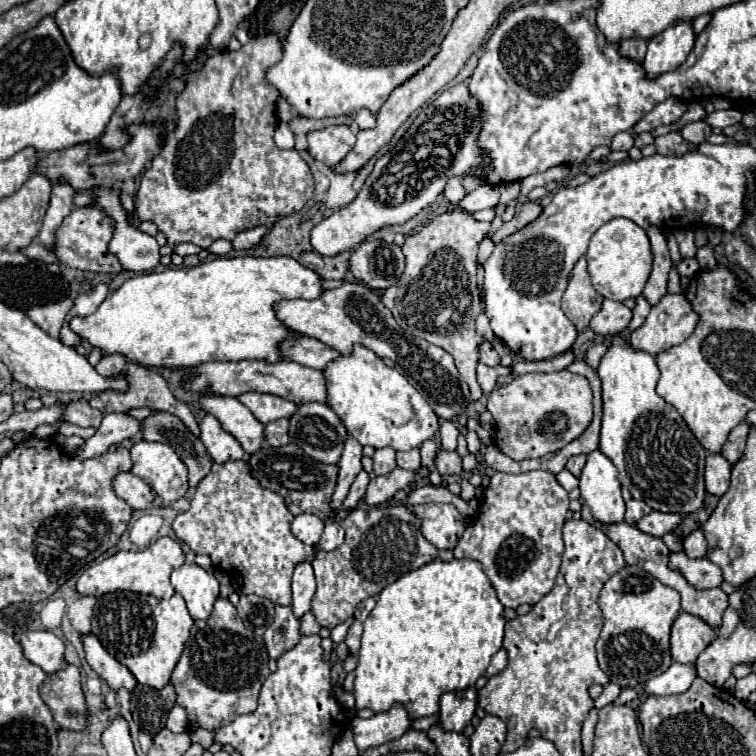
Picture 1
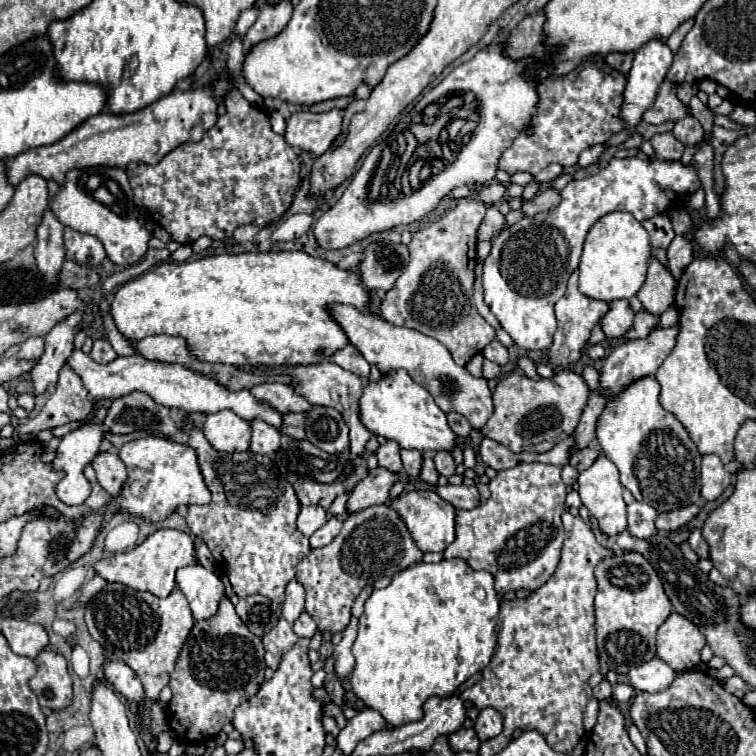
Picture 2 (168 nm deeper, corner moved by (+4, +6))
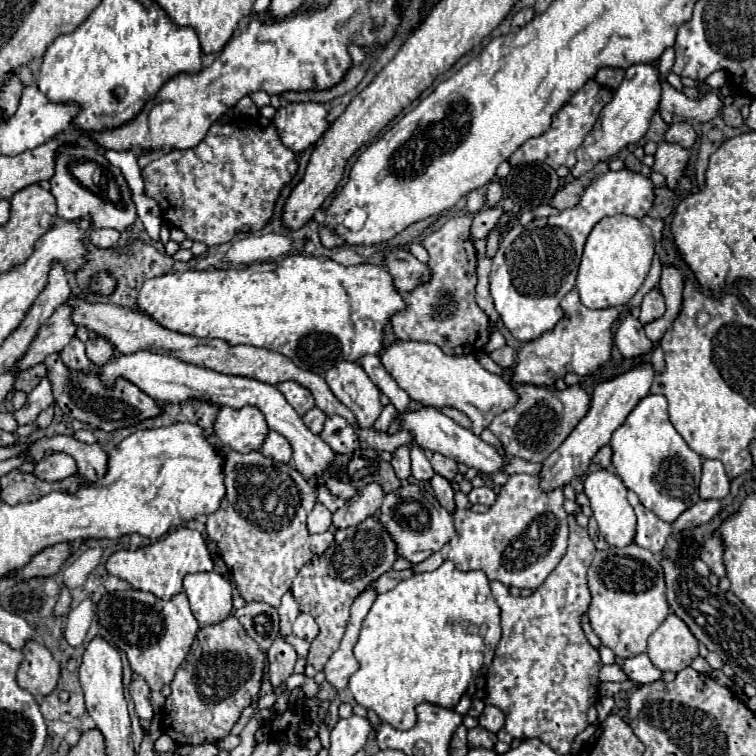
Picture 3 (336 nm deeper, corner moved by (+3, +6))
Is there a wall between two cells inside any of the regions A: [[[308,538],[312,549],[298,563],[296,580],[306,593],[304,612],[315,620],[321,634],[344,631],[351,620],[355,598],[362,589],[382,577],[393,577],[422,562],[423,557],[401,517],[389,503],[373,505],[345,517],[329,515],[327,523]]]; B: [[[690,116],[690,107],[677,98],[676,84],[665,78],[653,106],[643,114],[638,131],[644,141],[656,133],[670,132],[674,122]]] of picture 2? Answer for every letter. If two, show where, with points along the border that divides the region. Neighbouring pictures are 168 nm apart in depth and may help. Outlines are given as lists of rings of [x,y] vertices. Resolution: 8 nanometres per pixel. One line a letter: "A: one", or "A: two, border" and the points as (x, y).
A: two, border (343, 517), (341, 520), (342, 526), (338, 533), (327, 544), (312, 548)
B: two, border (642, 121), (655, 125), (667, 121), (672, 123)

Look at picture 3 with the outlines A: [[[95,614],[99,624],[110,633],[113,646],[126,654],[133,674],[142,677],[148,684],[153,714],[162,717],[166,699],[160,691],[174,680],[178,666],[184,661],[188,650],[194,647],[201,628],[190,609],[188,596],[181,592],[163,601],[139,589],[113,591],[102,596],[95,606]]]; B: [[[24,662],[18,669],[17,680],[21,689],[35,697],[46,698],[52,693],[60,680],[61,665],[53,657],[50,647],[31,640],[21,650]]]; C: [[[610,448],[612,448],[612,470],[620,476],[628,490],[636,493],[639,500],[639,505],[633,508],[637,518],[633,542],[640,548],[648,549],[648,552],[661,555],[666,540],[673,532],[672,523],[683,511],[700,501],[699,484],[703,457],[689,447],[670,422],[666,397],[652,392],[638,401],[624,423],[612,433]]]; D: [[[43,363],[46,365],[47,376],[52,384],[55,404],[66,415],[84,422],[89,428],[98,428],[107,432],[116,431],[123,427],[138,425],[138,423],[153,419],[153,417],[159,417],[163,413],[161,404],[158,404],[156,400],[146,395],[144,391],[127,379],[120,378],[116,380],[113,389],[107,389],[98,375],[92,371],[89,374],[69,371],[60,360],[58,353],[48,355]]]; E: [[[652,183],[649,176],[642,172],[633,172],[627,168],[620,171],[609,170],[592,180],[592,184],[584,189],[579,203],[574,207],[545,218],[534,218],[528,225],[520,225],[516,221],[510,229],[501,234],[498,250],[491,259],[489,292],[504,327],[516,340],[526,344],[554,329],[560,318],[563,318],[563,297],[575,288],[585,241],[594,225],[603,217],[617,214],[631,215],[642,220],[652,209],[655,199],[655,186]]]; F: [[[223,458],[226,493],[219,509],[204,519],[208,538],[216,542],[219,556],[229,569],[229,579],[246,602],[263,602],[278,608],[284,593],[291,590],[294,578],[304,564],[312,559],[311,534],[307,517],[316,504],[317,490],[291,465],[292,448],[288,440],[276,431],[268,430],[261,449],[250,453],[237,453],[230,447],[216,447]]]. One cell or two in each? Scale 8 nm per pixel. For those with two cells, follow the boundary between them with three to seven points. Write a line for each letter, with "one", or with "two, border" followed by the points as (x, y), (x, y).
A: one
B: one
C: two, border (639, 504), (643, 504), (662, 520), (671, 524)
D: one
E: one
F: two, border (258, 450), (273, 460), (289, 463)

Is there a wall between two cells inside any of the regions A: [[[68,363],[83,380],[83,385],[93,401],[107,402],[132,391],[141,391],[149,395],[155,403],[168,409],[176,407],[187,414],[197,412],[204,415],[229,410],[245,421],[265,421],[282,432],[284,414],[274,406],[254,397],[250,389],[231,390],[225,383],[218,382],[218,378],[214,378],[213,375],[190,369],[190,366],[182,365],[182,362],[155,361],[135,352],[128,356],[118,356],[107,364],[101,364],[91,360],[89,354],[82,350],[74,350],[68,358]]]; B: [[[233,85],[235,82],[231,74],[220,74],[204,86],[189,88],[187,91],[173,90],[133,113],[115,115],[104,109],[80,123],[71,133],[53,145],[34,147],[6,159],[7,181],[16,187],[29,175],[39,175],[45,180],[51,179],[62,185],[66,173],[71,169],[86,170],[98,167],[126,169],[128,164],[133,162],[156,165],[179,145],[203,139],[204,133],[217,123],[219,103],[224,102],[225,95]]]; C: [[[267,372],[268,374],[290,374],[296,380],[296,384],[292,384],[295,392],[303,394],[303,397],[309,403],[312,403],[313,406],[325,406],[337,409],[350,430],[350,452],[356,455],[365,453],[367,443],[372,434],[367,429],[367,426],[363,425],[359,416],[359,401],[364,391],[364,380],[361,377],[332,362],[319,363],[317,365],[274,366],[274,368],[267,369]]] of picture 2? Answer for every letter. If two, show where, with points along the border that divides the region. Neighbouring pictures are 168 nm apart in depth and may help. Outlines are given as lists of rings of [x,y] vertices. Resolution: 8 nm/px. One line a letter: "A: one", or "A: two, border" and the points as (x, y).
A: one
B: one
C: one

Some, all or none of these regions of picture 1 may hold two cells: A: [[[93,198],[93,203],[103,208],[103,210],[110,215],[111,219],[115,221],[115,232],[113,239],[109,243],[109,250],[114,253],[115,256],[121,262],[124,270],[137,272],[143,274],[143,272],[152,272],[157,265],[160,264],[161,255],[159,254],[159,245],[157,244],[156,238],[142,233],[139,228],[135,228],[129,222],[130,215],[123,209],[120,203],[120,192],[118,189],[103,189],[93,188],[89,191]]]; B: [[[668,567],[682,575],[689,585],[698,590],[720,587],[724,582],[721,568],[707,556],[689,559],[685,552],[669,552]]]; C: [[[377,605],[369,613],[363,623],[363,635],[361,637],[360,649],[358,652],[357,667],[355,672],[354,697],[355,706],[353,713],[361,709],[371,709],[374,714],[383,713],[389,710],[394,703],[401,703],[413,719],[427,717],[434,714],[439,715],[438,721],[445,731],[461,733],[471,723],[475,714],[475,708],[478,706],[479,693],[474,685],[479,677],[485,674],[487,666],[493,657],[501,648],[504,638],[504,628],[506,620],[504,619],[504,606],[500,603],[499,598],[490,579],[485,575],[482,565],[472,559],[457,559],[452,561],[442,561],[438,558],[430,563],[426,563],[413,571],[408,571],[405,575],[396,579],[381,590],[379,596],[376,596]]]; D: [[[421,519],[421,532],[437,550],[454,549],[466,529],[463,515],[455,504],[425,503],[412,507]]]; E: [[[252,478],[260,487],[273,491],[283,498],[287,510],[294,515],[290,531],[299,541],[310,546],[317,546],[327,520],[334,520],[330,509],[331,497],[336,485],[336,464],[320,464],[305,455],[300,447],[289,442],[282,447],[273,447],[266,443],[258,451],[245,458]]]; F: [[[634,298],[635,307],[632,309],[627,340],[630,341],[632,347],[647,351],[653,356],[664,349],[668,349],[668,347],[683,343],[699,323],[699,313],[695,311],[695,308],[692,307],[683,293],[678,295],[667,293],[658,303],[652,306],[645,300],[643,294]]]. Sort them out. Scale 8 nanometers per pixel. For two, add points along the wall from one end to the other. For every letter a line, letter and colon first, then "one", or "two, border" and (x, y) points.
A: one
B: one
C: two, border (473, 687), (467, 686), (462, 689), (445, 692), (439, 698), (438, 712)
D: one
E: two, border (294, 516), (302, 512), (314, 513), (324, 522)
F: two, border (650, 306), (643, 322), (629, 332)

